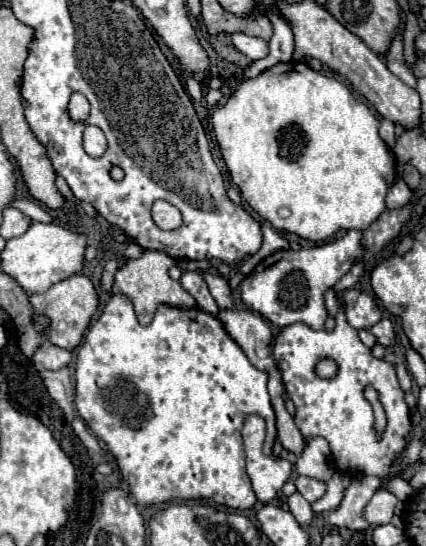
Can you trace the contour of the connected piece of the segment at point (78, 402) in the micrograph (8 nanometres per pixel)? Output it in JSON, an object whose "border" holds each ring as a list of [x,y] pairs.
{"border":[[[111,296],[101,318],[89,328],[79,348],[75,376],[75,406],[87,426],[115,456],[139,508],[163,504],[165,500],[211,500],[233,510],[255,506],[257,496],[245,470],[239,430],[249,414],[261,414],[266,422],[263,452],[272,455],[277,429],[267,394],[267,374],[245,358],[245,352],[229,338],[215,316],[203,310],[159,306],[153,322],[141,326],[131,300],[125,296]]]}

